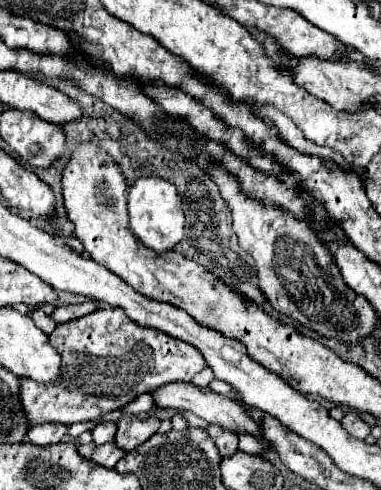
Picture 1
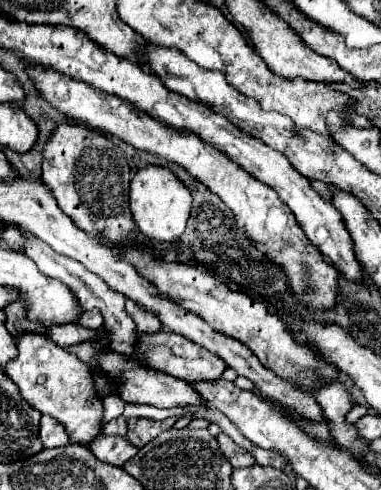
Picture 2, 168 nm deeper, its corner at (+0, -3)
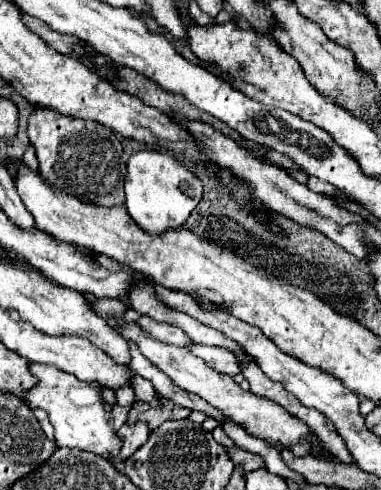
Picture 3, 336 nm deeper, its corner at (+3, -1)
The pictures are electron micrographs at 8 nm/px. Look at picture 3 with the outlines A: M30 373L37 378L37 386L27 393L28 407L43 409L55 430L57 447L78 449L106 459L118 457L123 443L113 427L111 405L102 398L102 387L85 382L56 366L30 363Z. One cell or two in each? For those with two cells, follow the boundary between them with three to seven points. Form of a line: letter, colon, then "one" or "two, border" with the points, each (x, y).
A: one

